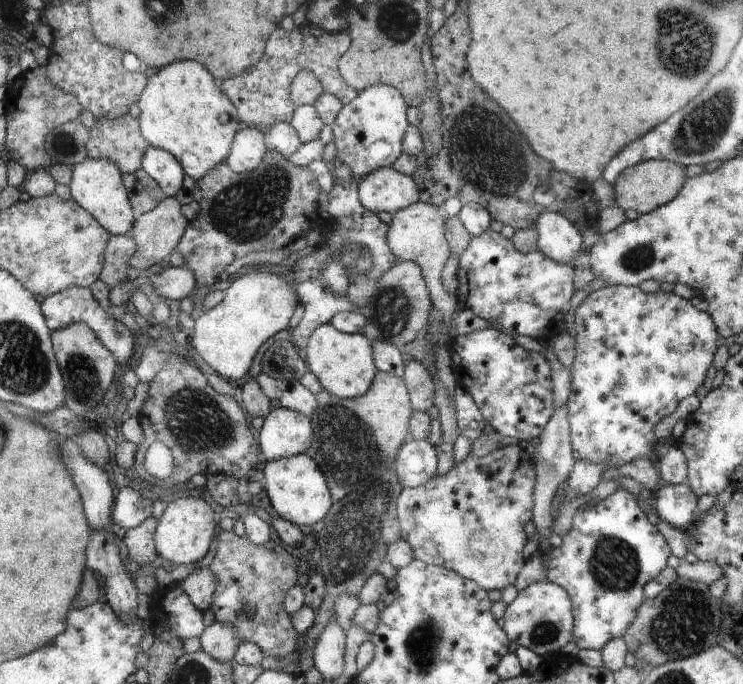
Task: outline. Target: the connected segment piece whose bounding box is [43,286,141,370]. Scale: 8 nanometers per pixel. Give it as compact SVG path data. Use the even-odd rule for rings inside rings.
M76 286L47 297L43 302L43 310L54 332L82 322L91 326L92 330L99 335L100 340L115 354L122 370L127 369L132 358L136 356L138 336L141 331L128 328L121 319L116 319L110 312L106 312L104 306L94 298L90 287Z

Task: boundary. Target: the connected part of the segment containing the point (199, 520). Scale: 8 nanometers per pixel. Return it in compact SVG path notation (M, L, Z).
M186 496L169 502L168 508L159 520L160 526L156 532L156 544L159 554L179 566L190 566L200 563L210 554L216 545L218 523L212 506L204 498Z

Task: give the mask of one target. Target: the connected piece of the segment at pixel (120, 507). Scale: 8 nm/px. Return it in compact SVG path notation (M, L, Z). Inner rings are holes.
M122 486L114 507L114 520L127 530L144 524L152 518L154 499L145 499L138 490Z

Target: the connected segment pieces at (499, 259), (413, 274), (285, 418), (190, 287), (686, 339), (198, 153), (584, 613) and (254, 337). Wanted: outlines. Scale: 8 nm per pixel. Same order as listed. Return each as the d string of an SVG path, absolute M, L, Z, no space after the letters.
M490 228L478 236L471 237L468 248L460 254L457 267L458 290L455 297L461 304L460 308L470 309L474 316L501 326L508 330L510 335L516 332L537 340L544 346L551 343L558 332L565 331L565 328L548 328L548 326L560 324L566 312L570 310L570 298L574 294L572 282L575 282L572 276L575 276L575 270L572 270L571 264L554 262L539 250L522 254L516 250L511 239Z
M399 261L388 272L380 276L376 282L376 290L364 307L357 307L356 312L366 318L362 328L365 335L374 344L375 341L390 342L398 350L402 350L408 342L418 336L418 330L426 328L428 316L432 312L432 303L428 296L430 288L423 276L422 267L412 261Z
M280 407L264 417L258 437L266 462L275 461L306 452L312 440L312 428L310 420L299 411Z
M188 266L170 267L160 273L153 280L153 290L158 297L166 296L167 299L184 300L188 296L196 295L199 280L195 271Z
M622 285L602 287L588 294L576 309L573 326L576 328L576 336L575 358L571 367L572 392L566 404L572 456L574 456L574 460L590 460L594 464L600 464L603 469L622 468L622 466L635 461L636 456L644 456L650 450L650 446L656 440L652 434L654 424L658 424L662 418L670 416L678 408L678 402L682 402L686 396L692 396L698 390L698 386L705 381L707 370L712 366L712 360L714 360L714 352L718 348L718 342L716 342L718 340L718 327L711 315L700 311L690 303L690 300L679 297L673 291L660 290L655 293L645 293L638 286Z
M194 59L170 63L149 78L145 94L138 104L141 108L139 120L151 146L164 148L183 162L188 176L196 182L211 173L212 169L227 162L235 145L237 131L236 103L216 84L216 76L202 62Z
M624 487L618 488L596 504L576 511L570 532L561 539L562 546L552 547L550 554L544 556L546 581L561 586L571 599L575 610L573 640L576 646L580 649L601 651L608 641L623 637L630 628L638 616L640 604L644 602L644 586L668 566L666 558L670 556L670 548L664 536L656 530L656 526L646 520L644 512L636 504L636 498L626 492Z
M254 269L251 274L237 278L232 286L217 298L213 307L205 309L205 313L197 320L195 332L192 335L192 344L198 354L216 372L234 384L235 380L240 380L244 374L248 374L248 370L252 366L252 356L258 352L258 348L270 336L274 336L278 330L288 326L288 320L294 312L294 306L296 306L294 292L290 290L290 286L280 276L276 276L276 273L261 272Z

